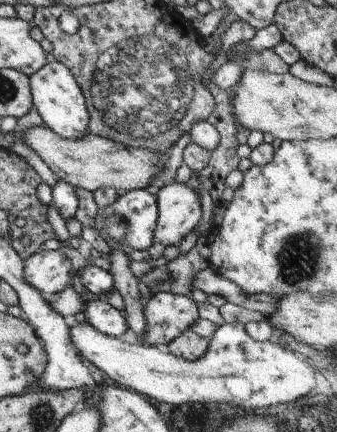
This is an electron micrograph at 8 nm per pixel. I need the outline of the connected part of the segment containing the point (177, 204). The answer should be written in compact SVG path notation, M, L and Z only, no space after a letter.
M170 183L156 193L157 221L153 243L177 246L201 222L200 196L185 183Z

